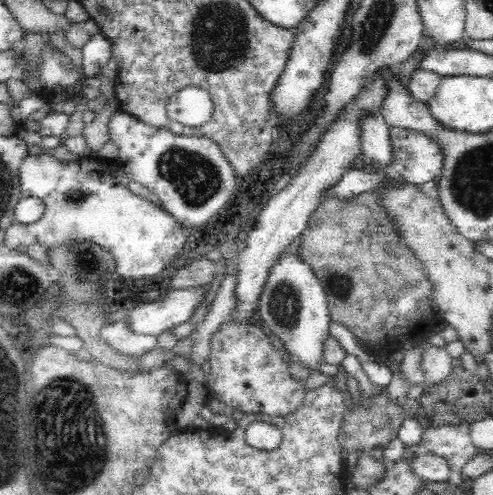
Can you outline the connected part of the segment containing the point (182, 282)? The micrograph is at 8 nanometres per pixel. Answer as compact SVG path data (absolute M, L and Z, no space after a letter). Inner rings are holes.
M206 257L196 259L186 266L176 270L174 276L174 289L185 289L195 287L209 287L216 274L220 271L220 263L209 260Z

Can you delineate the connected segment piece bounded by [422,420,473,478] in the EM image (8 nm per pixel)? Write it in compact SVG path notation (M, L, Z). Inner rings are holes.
M462 420L452 425L429 428L423 434L424 451L444 457L448 461L451 477L456 478L462 465L470 459L470 425L472 421Z

